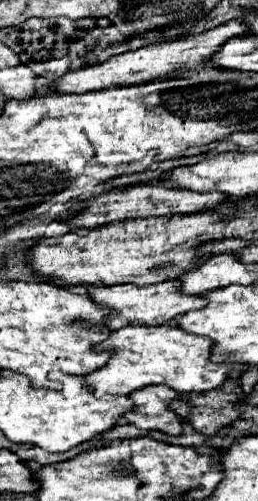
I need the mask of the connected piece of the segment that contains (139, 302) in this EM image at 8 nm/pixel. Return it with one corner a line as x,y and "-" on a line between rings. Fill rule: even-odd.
165,281
157,285
113,285
113,287
89,287
89,295
93,301
101,305
109,305
111,313
107,317
109,329
121,329
127,325
165,325
171,319
189,313
193,309
201,309
207,305
207,299
201,295
185,295
181,293
181,281

